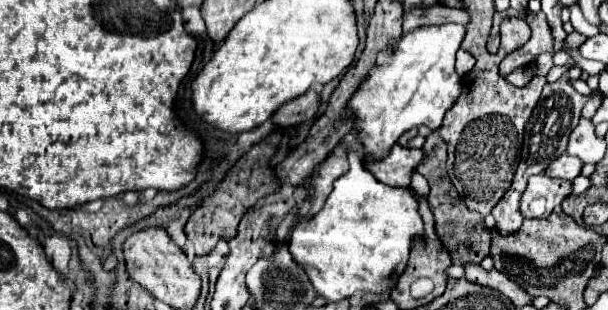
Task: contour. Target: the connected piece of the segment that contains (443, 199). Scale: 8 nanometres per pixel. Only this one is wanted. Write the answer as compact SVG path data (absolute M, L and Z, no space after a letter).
M432 131L426 137L424 143L424 163L418 167L418 173L424 175L430 183L430 195L428 195L428 205L436 217L436 233L442 241L442 245L448 249L452 255L452 263L466 265L466 263L480 263L484 257L490 255L490 229L486 227L484 219L478 213L472 213L466 209L464 201L458 197L454 189L450 189L450 179L446 173L446 143L440 139L438 131Z

